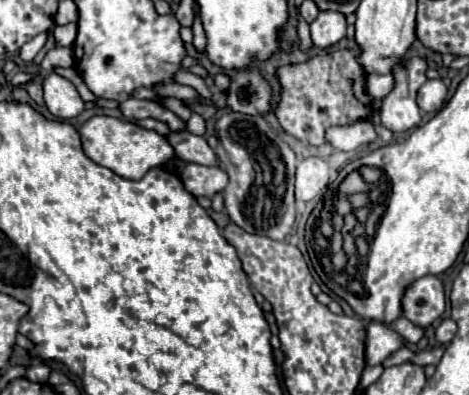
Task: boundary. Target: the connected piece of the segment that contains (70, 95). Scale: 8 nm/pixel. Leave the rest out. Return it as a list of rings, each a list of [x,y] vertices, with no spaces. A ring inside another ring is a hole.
[[[52,72],[42,80],[42,86],[44,86],[44,102],[54,116],[68,120],[84,110],[84,100],[80,98],[76,86],[70,80]]]

